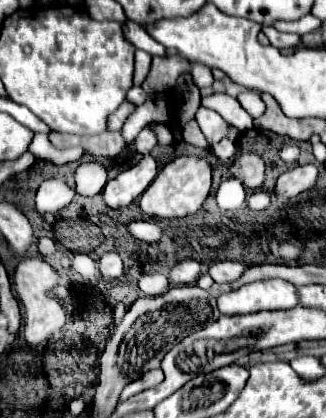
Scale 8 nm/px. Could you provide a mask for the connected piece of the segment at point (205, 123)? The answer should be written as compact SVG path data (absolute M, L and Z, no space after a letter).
M200 106L196 112L196 121L210 146L227 137L234 143L241 137L241 131L226 122L214 110Z

